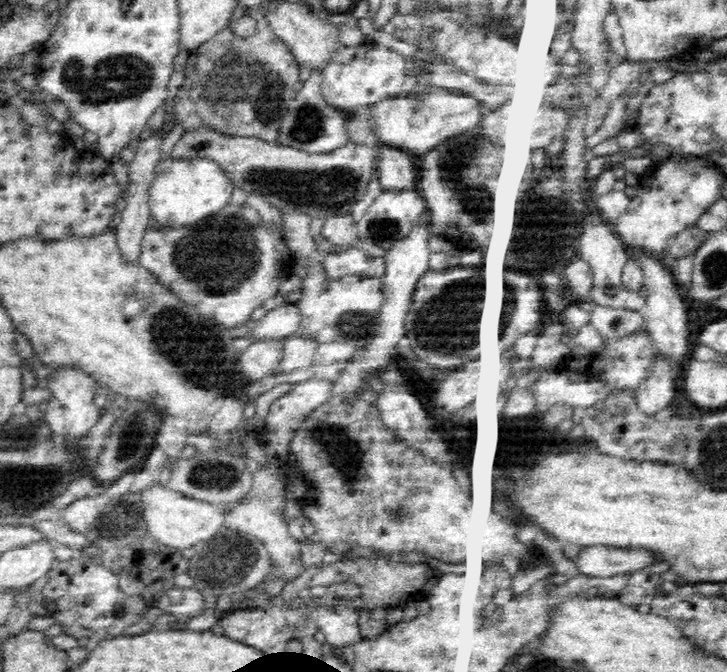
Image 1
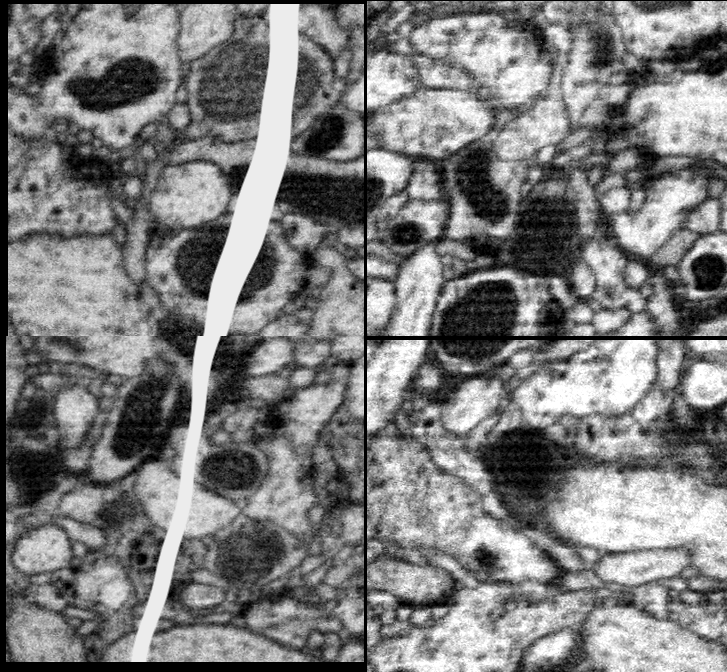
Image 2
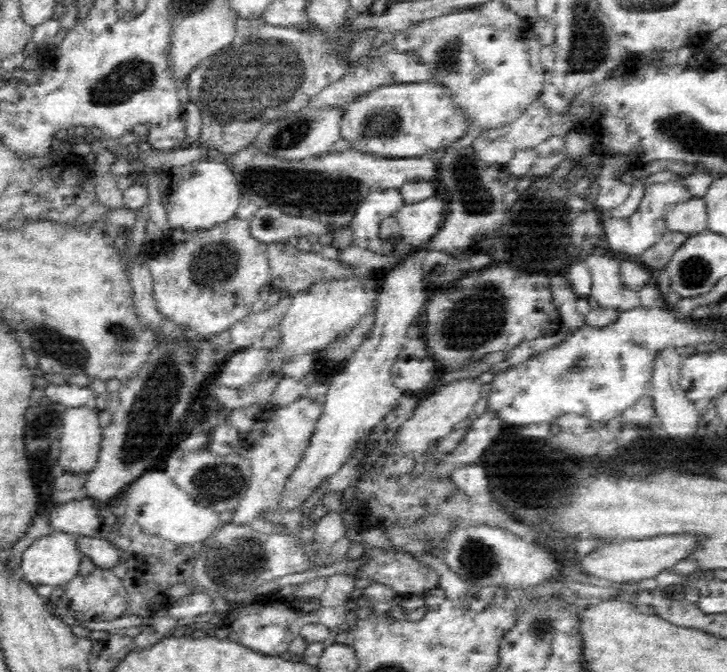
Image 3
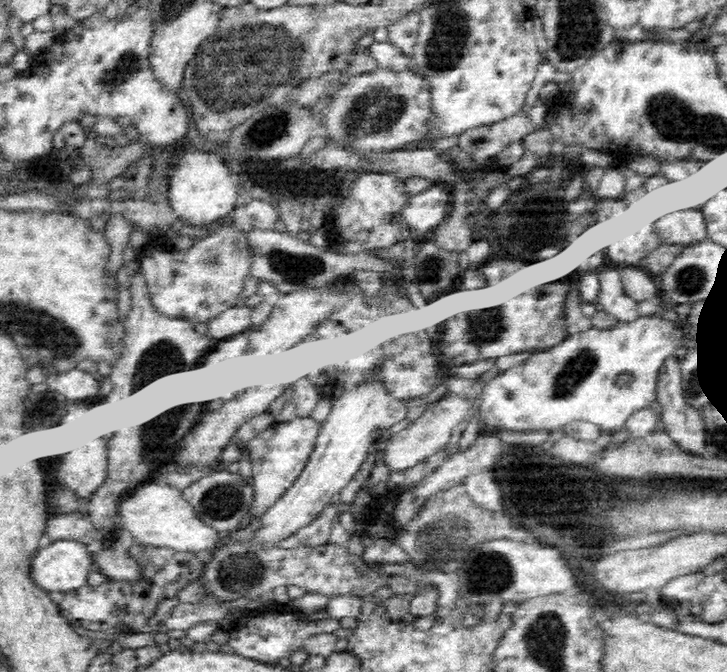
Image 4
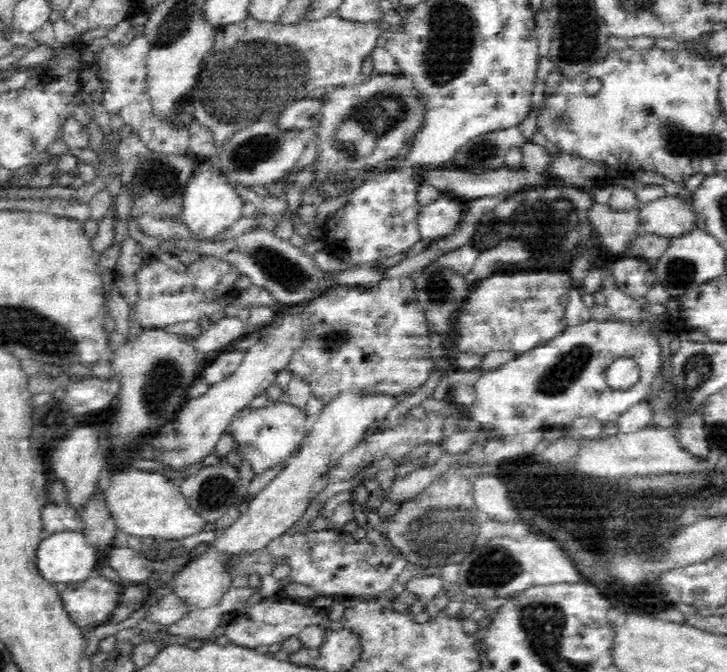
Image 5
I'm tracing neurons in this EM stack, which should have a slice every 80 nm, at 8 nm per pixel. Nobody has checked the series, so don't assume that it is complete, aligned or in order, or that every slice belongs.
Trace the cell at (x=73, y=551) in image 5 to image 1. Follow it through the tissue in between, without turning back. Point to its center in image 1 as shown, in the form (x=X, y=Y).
(x=13, y=569)

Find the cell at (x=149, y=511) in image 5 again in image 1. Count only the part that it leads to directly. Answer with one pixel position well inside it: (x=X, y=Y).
(x=181, y=523)

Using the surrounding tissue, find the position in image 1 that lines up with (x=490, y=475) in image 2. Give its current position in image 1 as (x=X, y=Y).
(x=467, y=468)

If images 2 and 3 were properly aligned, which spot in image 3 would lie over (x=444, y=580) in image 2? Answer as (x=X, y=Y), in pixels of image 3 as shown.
(x=431, y=574)

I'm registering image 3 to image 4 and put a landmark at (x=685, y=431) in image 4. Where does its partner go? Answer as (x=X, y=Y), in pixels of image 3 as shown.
(x=683, y=426)

